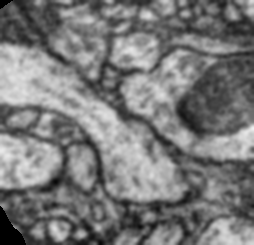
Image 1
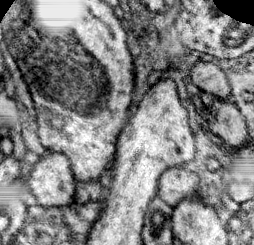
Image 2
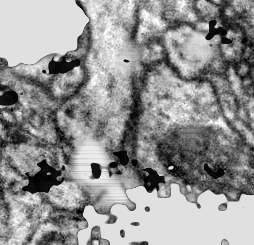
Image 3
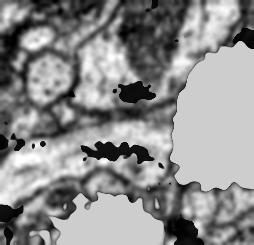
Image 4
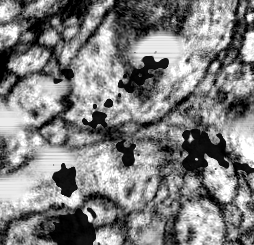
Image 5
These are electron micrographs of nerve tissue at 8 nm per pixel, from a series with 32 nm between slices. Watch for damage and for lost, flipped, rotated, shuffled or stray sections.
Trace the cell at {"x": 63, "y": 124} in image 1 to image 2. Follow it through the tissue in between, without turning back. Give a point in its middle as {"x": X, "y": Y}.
{"x": 158, "y": 233}

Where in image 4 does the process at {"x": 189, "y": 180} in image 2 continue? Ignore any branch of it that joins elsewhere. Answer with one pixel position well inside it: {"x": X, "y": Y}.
{"x": 102, "y": 185}

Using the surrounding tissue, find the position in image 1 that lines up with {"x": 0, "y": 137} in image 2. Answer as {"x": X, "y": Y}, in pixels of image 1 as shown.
{"x": 197, "y": 9}

